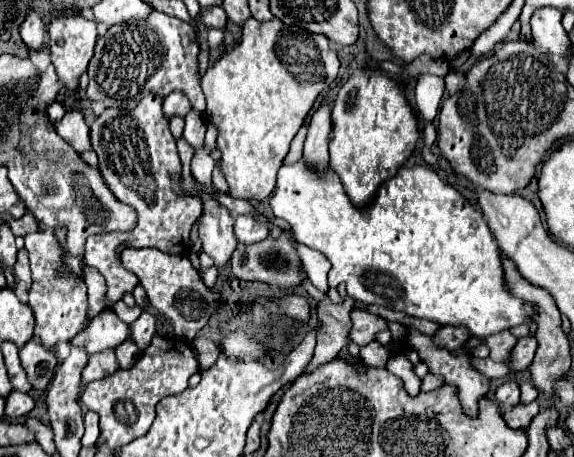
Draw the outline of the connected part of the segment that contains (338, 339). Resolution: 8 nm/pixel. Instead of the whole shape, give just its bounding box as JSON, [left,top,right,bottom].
[304,297,354,373]

